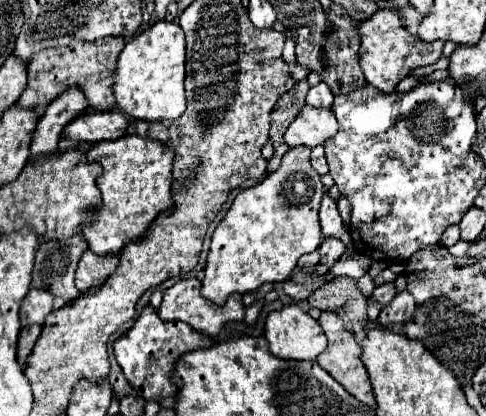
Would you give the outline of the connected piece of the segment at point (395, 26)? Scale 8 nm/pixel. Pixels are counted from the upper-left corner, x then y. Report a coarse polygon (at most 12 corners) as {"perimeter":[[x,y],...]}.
{"perimeter":[[398,10],[360,24],[360,66],[382,92],[436,64],[444,42],[406,32]]}

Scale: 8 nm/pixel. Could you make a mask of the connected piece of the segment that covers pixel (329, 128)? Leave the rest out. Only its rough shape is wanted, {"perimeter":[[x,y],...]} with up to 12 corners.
{"perimeter":[[304,106],[284,132],[294,146],[314,148],[340,126],[332,110]]}

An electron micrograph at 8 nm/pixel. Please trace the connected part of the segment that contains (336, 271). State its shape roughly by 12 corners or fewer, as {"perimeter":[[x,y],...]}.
{"perimeter":[[355,259],[337,262],[329,273],[358,279],[366,269]]}

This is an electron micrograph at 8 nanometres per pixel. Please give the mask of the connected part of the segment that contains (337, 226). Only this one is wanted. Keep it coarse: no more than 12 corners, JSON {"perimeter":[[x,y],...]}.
{"perimeter":[[324,194],[320,226],[326,238],[352,244],[336,202]]}

